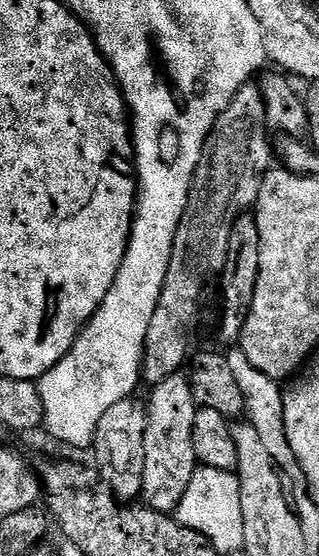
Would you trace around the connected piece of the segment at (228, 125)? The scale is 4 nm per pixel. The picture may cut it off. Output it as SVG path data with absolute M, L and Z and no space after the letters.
M249 81L240 88L240 92L212 126L212 132L204 143L204 152L198 161L198 169L192 178L190 197L182 213L182 221L178 221L178 233L174 233L174 249L170 253L166 281L162 285L154 317L150 317L150 329L146 333L140 362L140 378L145 384L148 383L149 388L162 385L166 377L181 374L189 362L190 350L188 351L188 339L184 336L184 331L190 330L200 315L200 302L204 299L204 286L207 285L208 278L211 275L212 278L219 276L226 265L226 248L230 245L230 229L234 229L234 221L238 221L255 204L262 189L262 181L273 166L274 149L270 143L268 145L268 135L270 136L270 128L264 94L255 82Z

